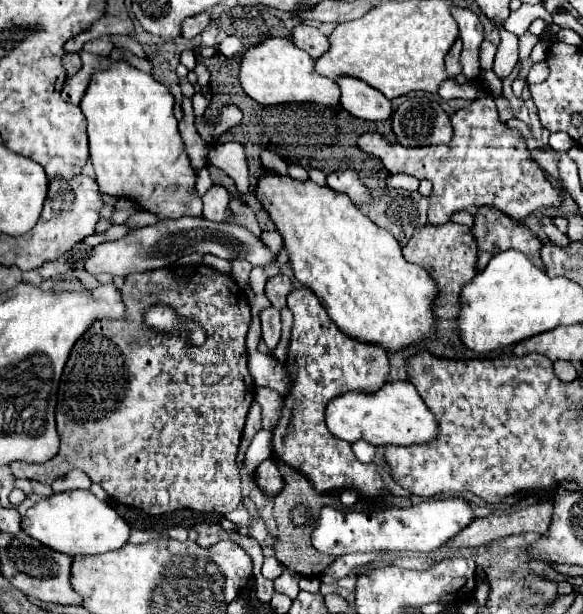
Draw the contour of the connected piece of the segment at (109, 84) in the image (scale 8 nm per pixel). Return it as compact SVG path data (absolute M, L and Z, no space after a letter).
M107 57L111 67L107 71L99 71L93 75L83 99L81 111L87 117L87 135L89 135L89 151L91 163L97 175L99 191L113 197L127 197L135 201L141 209L155 213L159 221L163 219L179 219L179 217L201 217L201 199L195 193L195 169L189 163L185 145L181 141L177 119L173 117L173 95L169 89L155 81L149 73L133 69L125 61L113 61Z

